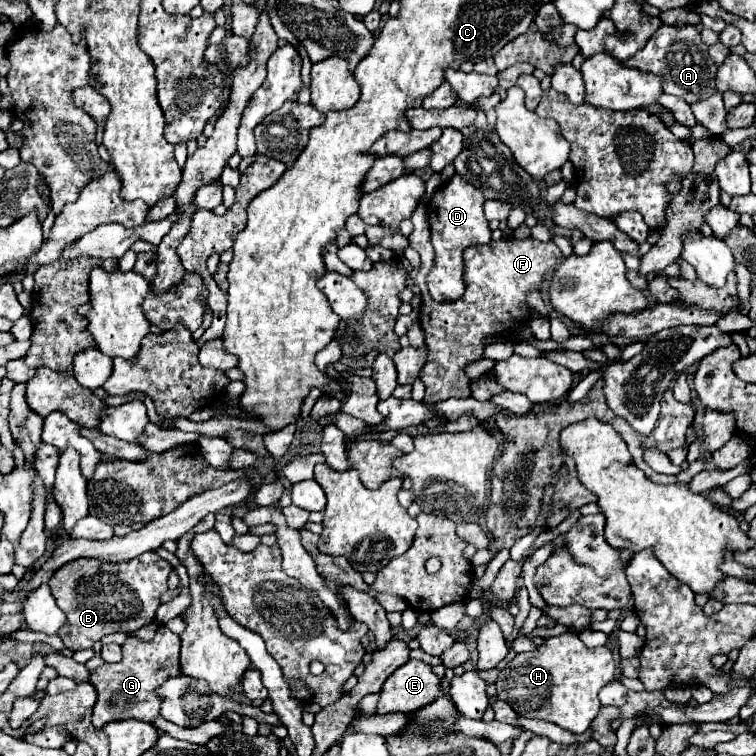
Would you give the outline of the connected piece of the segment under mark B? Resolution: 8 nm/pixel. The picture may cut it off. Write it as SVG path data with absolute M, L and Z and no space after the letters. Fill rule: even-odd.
M144 552L128 562L100 562L78 558L54 572L48 586L58 608L66 614L60 638L70 650L92 648L96 640L110 632L136 632L154 620L160 596L168 590L168 572L172 566L156 552Z

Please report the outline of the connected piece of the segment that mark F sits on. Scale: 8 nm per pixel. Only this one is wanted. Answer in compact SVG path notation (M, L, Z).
M420 204L412 218L414 232L410 234L410 246L418 250L422 258L416 284L422 290L420 306L420 326L426 334L428 360L420 372L420 380L426 386L426 402L440 402L444 398L468 398L470 378L466 376L466 366L474 360L480 360L486 348L486 338L508 332L508 326L524 326L526 316L522 308L526 306L526 296L530 290L540 290L548 268L556 268L564 256L560 248L548 240L540 242L534 238L518 240L514 236L492 240L484 246L468 246L464 250L464 284L466 292L456 302L434 302L426 288L426 276L432 268L432 242L428 232L426 206Z

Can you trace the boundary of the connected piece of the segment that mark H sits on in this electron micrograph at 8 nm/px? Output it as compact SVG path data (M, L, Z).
M564 632L556 638L546 638L534 652L516 654L500 672L496 688L498 698L510 704L518 716L548 720L574 734L582 734L600 710L598 690L616 678L618 666L608 646L586 648L576 634Z

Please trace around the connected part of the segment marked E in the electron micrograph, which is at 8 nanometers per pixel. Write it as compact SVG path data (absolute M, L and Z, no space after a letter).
M408 660L386 678L378 700L378 714L408 714L436 700L438 694L440 678L432 672L432 666L422 660Z

